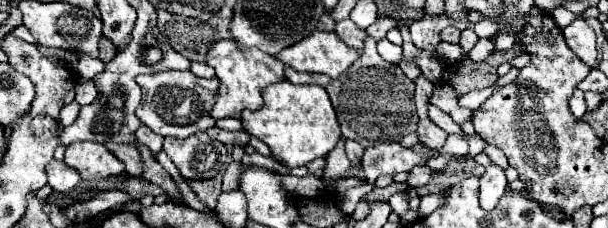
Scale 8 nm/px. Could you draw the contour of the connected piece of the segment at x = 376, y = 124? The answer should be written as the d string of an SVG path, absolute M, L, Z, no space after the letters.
M367 37L365 53L359 57L341 77L331 79L315 73L297 73L291 67L285 67L285 77L291 83L317 83L327 89L327 95L337 113L341 133L345 139L353 139L363 147L373 147L377 143L399 143L405 135L415 133L417 129L417 109L413 101L415 85L395 63L387 63L379 57L375 41Z

